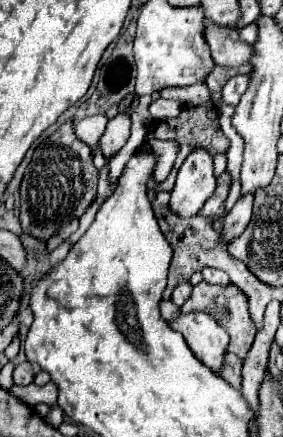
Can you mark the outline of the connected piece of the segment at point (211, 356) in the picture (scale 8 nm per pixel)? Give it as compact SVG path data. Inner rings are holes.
M180 312L178 318L168 324L184 336L186 344L202 364L206 364L212 372L222 368L228 346L228 332L224 332L224 328L220 328L212 316L206 312Z

